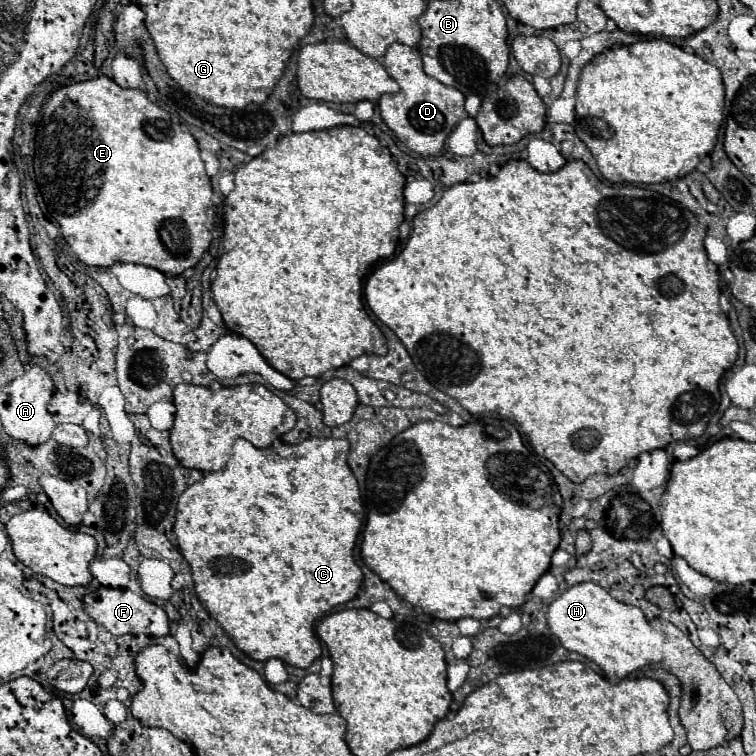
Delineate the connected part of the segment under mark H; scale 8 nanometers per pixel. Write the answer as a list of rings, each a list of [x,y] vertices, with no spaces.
[[[592,581],[568,587],[548,605],[548,629],[566,649],[586,655],[600,665],[604,676],[612,682],[644,665],[660,663],[666,641],[666,635],[654,629],[638,607],[616,601],[604,587]]]

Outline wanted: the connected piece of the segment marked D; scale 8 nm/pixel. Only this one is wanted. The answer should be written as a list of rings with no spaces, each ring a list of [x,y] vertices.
[[[392,43],[384,55],[384,67],[398,83],[398,93],[384,93],[378,99],[378,111],[386,125],[396,133],[396,137],[414,153],[420,155],[436,155],[448,135],[452,133],[452,127],[464,119],[464,95],[456,91],[454,87],[448,87],[422,71],[420,55],[414,47]]]

